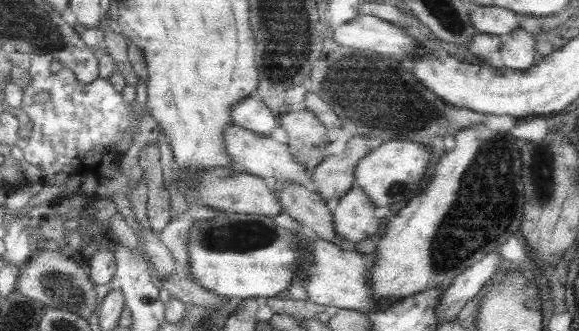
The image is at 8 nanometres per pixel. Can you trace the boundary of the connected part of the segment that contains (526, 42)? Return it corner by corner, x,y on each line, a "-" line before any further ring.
517,28
500,36
501,61
505,68
523,70
539,62
535,38
524,29

